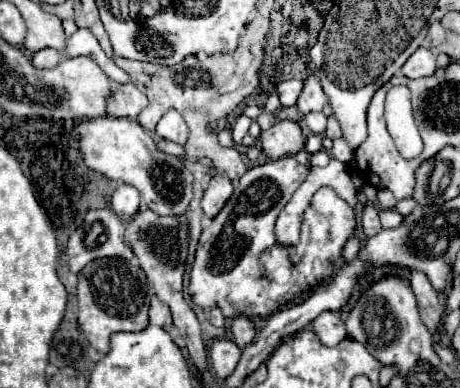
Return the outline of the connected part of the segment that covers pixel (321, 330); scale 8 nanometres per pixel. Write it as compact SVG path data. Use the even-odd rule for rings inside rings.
M323 311L319 317L315 317L313 331L321 339L321 343L327 347L335 347L337 343L341 343L347 337L345 325L343 325L339 313L335 313L335 311Z

